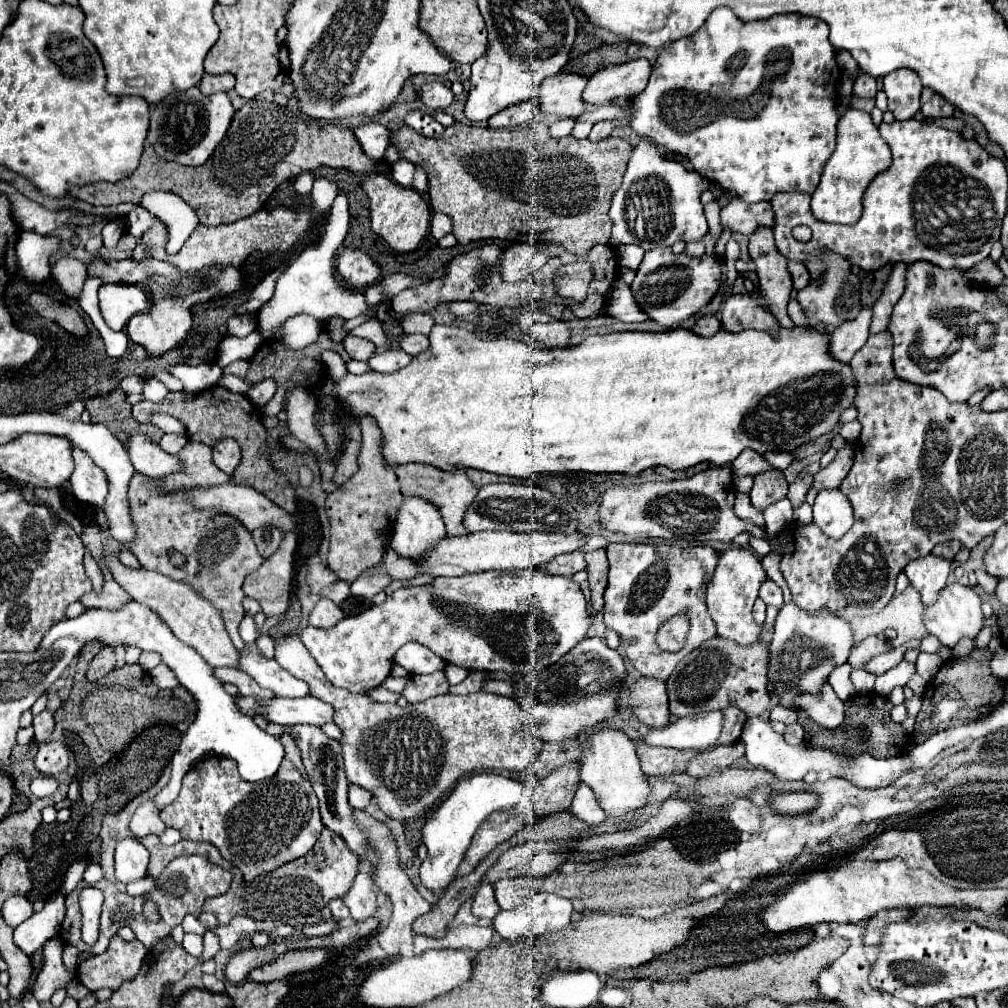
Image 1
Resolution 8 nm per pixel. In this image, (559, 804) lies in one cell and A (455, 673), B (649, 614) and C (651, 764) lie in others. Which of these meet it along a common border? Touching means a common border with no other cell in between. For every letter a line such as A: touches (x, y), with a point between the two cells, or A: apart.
A: apart
B: apart
C: apart

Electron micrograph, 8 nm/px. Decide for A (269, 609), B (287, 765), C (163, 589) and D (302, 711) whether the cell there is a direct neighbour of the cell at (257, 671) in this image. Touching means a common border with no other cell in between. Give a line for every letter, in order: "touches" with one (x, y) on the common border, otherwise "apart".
A: apart
B: apart
C: touches (239, 661)
D: touches (291, 697)

